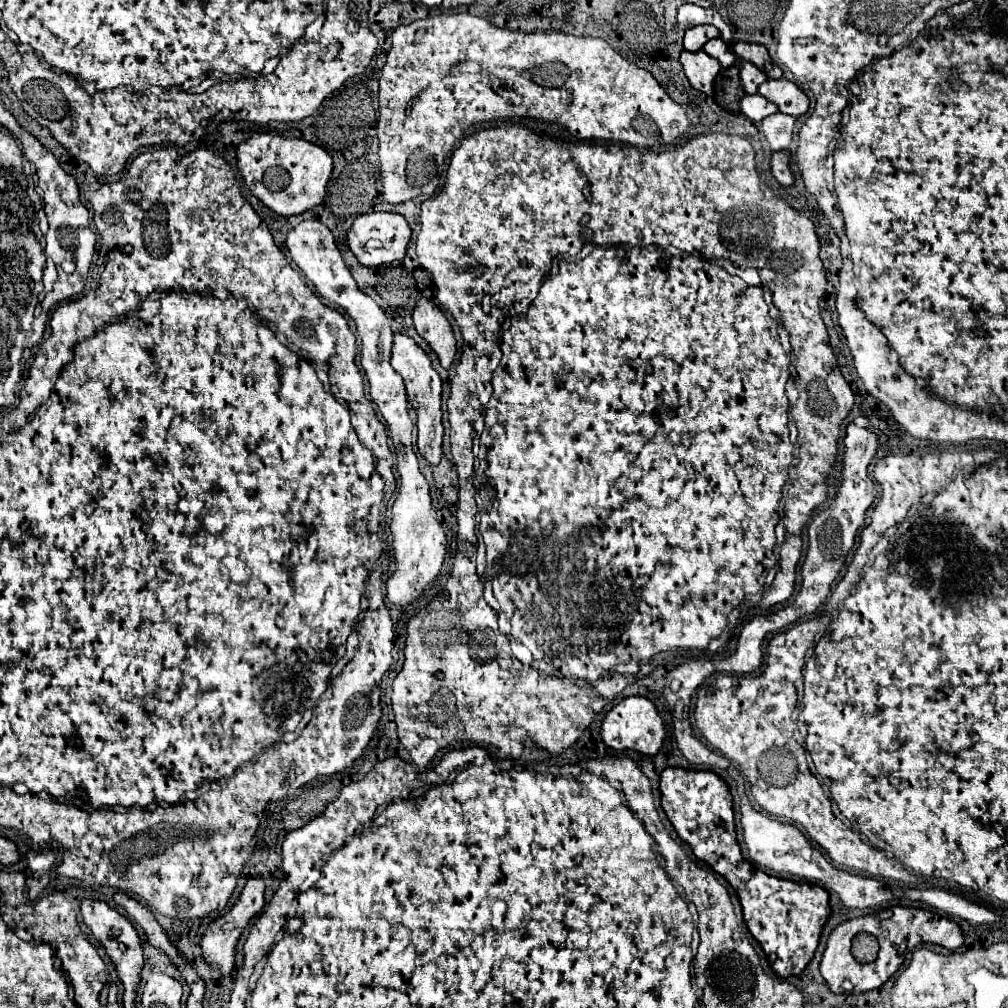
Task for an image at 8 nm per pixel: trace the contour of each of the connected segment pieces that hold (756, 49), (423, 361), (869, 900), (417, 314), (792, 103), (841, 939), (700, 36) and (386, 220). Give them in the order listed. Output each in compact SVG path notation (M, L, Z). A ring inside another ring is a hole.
M735 42L735 44L733 44L733 52L735 52L741 60L747 60L747 62L759 66L761 70L765 68L765 62L769 60L769 52L767 52L767 48L761 46L761 44Z
M395 334L393 340L393 354L391 354L391 366L397 374L401 374L409 402L413 404L417 412L417 448L423 454L423 458L437 466L441 462L441 442L443 442L443 424L441 424L441 378L431 368L429 356L415 344L413 338L405 334Z
M747 796L741 798L741 826L743 826L745 844L749 848L749 856L755 862L759 862L761 866L765 866L769 870L801 876L809 882L815 882L817 886L821 886L825 890L833 890L847 908L861 908L863 910L869 906L889 902L893 898L893 894L879 880L837 870L837 868L833 868L833 864L829 864L825 860L825 856L821 852L819 852L819 858L813 858L815 848L809 844L809 840L793 824L785 824L785 822L779 822L779 820L767 816L767 814L757 812L749 804Z
M421 298L413 310L413 324L417 334L425 338L431 350L439 356L441 366L449 368L451 362L455 360L457 342L455 342L449 320L439 310L439 306L433 300Z
M779 78L779 80L767 80L759 86L759 94L773 102L779 112L789 116L801 116L809 108L809 100L805 92L791 80Z
M892 907L891 918L879 918L875 914L859 916L841 922L829 936L827 948L821 960L821 974L833 992L841 990L843 980L849 980L855 988L853 992L867 992L883 986L889 976L893 976L905 960L905 954L921 944L919 928L929 920L930 910L913 907ZM855 940L855 950L853 950Z
M693 26L685 32L685 50L697 52L705 46L705 42L717 36L719 36L719 30L715 26Z
M371 212L371 214L357 216L351 230L347 232L347 242L351 252L357 256L357 260L363 266L369 266L369 268L403 260L409 240L411 240L411 228L407 220L401 214L391 214L391 212ZM373 244L379 244L379 246L375 248Z

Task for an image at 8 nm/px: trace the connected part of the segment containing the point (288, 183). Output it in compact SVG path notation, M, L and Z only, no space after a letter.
M253 134L237 146L237 170L259 202L279 216L291 216L321 204L333 170L333 160L321 146L315 146L303 138Z

